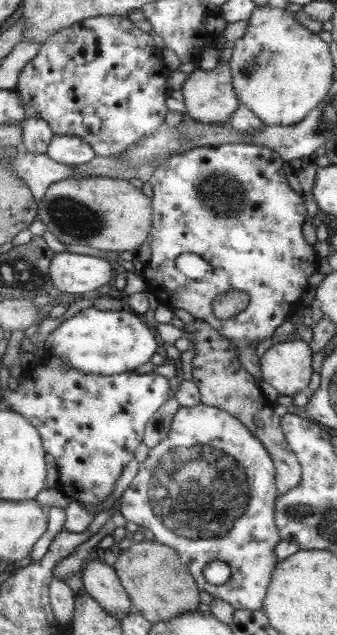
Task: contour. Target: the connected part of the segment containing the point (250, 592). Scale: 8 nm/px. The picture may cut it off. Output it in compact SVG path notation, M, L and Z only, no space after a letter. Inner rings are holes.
M207 404L179 406L166 437L148 449L145 461L120 495L117 511L126 521L149 529L155 542L173 548L201 591L225 601L234 611L257 611L264 605L264 595L277 563L273 550L280 541L274 518L276 493L275 465L268 450L236 416ZM214 559L229 565L229 579L223 585L211 585L201 575L201 569Z

